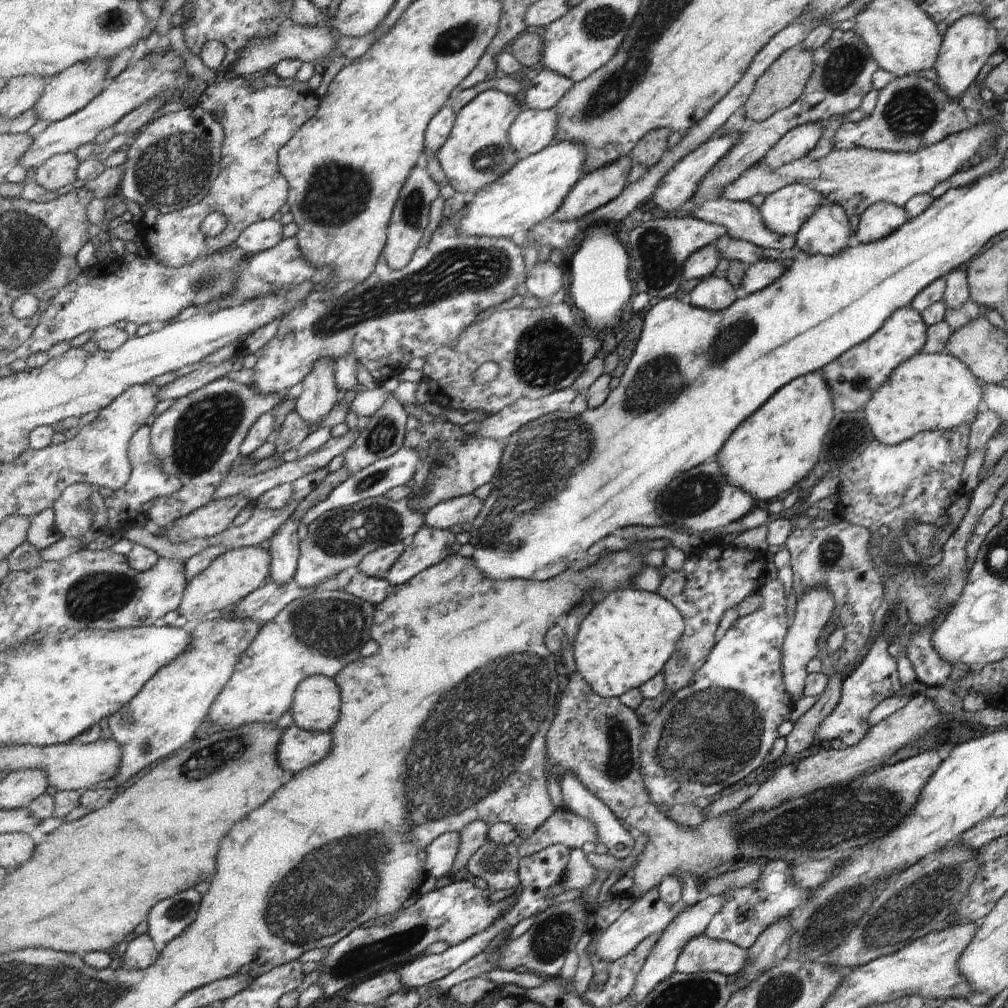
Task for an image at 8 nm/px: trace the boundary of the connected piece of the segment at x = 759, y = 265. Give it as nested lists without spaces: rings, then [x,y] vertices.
[[[765,259],[746,265],[740,280],[741,294],[750,295],[768,287],[785,270],[787,264]]]

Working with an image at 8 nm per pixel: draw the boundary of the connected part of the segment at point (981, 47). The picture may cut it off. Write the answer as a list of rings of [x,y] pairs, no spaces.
[[[973,13],[960,16],[946,28],[942,36],[942,43],[932,66],[937,76],[934,80],[935,84],[947,96],[955,98],[974,81],[981,66],[998,49],[1000,46],[995,29],[987,19]]]

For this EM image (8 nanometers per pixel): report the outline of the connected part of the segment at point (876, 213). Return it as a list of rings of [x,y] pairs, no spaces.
[[[871,203],[859,215],[859,222],[854,234],[859,244],[872,243],[885,238],[899,228],[908,216],[903,207],[891,203]]]

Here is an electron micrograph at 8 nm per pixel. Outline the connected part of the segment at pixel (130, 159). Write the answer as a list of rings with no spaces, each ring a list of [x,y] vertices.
[[[189,104],[183,110],[151,120],[125,147],[127,158],[121,165],[124,173],[119,191],[126,199],[133,200],[140,206],[156,208],[165,214],[187,208],[195,202],[200,203],[209,194],[213,181],[217,180],[224,168],[224,140],[224,126],[215,120],[212,112],[201,108],[199,104]]]

